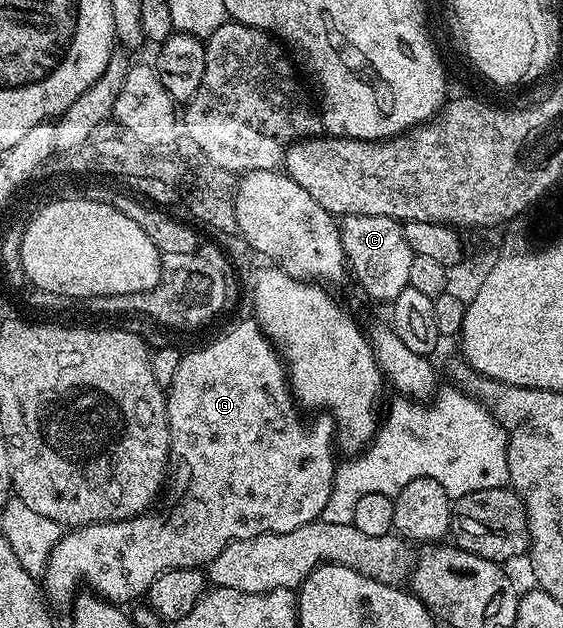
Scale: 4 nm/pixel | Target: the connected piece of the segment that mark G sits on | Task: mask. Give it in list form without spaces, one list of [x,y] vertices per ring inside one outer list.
[[[248,321],[239,323],[232,331],[224,333],[220,339],[199,347],[196,351],[186,352],[183,355],[181,365],[177,365],[177,373],[173,377],[171,386],[166,388],[167,396],[167,424],[169,425],[169,491],[171,487],[171,507],[159,511],[156,515],[144,513],[135,515],[131,519],[122,519],[112,523],[94,523],[88,527],[76,527],[68,530],[52,549],[48,559],[47,570],[41,576],[41,586],[46,598],[52,604],[67,603],[74,600],[80,590],[79,582],[88,583],[94,594],[102,595],[110,603],[127,605],[130,599],[146,596],[147,590],[153,585],[155,578],[161,573],[172,571],[178,567],[192,569],[202,568],[211,563],[221,549],[225,549],[233,541],[238,539],[255,539],[259,535],[269,533],[289,533],[289,529],[301,529],[301,525],[316,522],[322,516],[325,509],[325,501],[329,501],[329,493],[335,484],[335,469],[337,466],[337,447],[333,442],[336,434],[335,420],[326,413],[314,416],[312,423],[306,423],[299,414],[300,408],[291,397],[291,389],[287,381],[285,364],[275,349],[274,343],[264,335],[258,323]]]

